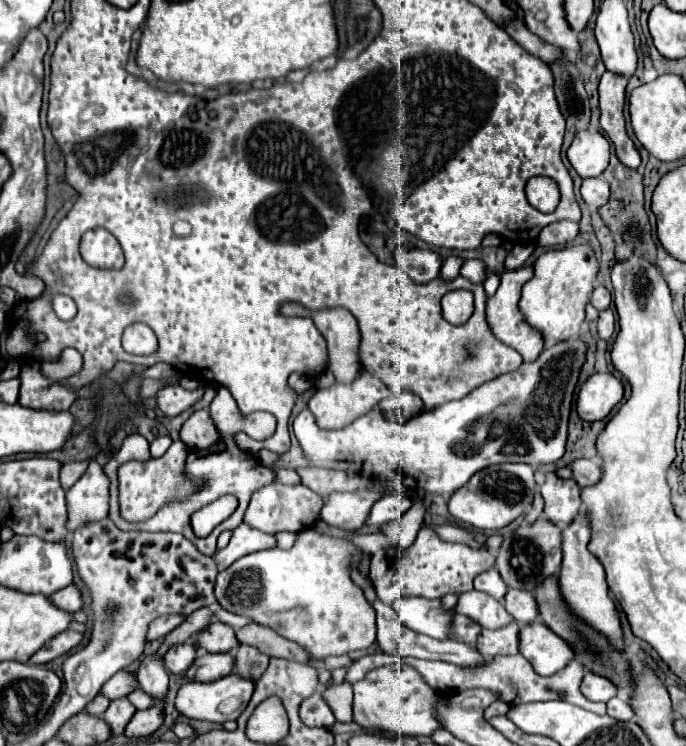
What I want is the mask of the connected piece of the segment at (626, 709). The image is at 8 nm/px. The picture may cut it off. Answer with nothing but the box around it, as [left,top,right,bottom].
[608,697,634,721]

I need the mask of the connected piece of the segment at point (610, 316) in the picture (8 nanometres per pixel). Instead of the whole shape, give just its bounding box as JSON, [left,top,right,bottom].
[596,309,614,339]

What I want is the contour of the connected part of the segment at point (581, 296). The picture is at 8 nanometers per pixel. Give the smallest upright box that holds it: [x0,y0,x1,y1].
[520,245,600,345]

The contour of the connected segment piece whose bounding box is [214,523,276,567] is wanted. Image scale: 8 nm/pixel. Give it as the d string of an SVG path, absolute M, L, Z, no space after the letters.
M242 523L234 529L228 547L218 551L214 555L214 559L216 559L216 563L230 567L234 561L238 561L240 557L244 557L248 553L256 553L256 551L264 551L264 549L272 549L272 547L276 547L274 535L262 533L262 531L252 529Z

